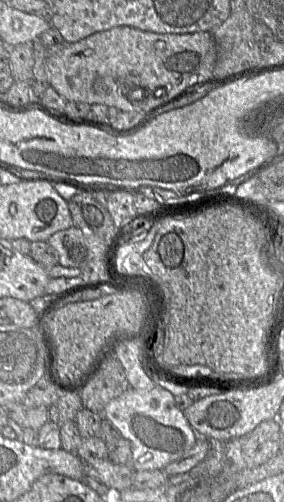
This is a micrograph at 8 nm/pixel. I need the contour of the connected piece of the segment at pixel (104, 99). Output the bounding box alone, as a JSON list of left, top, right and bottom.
[47,26,217,113]

